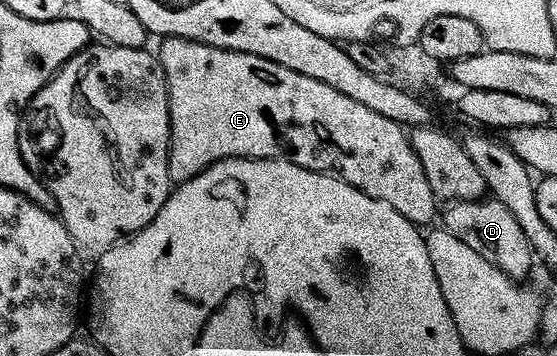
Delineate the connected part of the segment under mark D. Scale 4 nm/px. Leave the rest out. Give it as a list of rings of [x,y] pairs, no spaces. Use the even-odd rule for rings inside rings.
[[[496,199],[479,201],[455,201],[448,206],[443,227],[455,239],[467,243],[475,255],[487,259],[496,269],[514,279],[522,279],[529,273],[529,268],[535,265],[535,254],[529,245],[527,235],[523,235],[523,227]]]

